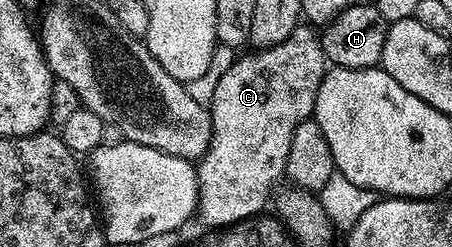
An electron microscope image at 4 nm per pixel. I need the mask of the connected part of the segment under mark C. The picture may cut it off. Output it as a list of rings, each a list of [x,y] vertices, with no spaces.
[[[298,25],[297,31],[287,40],[269,46],[266,50],[249,52],[238,57],[223,72],[223,80],[215,88],[211,103],[213,116],[213,139],[209,150],[200,159],[197,171],[197,209],[196,217],[201,217],[205,228],[224,228],[241,222],[245,218],[260,215],[265,201],[270,201],[269,189],[277,177],[285,174],[287,152],[291,152],[291,136],[301,122],[314,117],[313,109],[317,103],[319,84],[325,78],[327,59],[316,29],[308,25]]]

